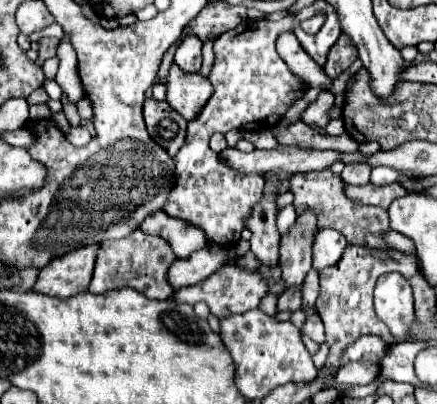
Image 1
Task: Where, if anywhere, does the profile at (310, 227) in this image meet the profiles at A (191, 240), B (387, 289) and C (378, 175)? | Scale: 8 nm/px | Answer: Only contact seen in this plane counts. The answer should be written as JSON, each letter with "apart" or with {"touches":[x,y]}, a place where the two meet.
{"A":"apart","B":"apart","C":"apart"}

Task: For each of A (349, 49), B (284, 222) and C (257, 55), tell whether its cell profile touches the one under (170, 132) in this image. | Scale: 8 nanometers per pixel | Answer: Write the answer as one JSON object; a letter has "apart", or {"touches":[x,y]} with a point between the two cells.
{"A":"apart","B":"apart","C":{"touches":[184,139]}}

